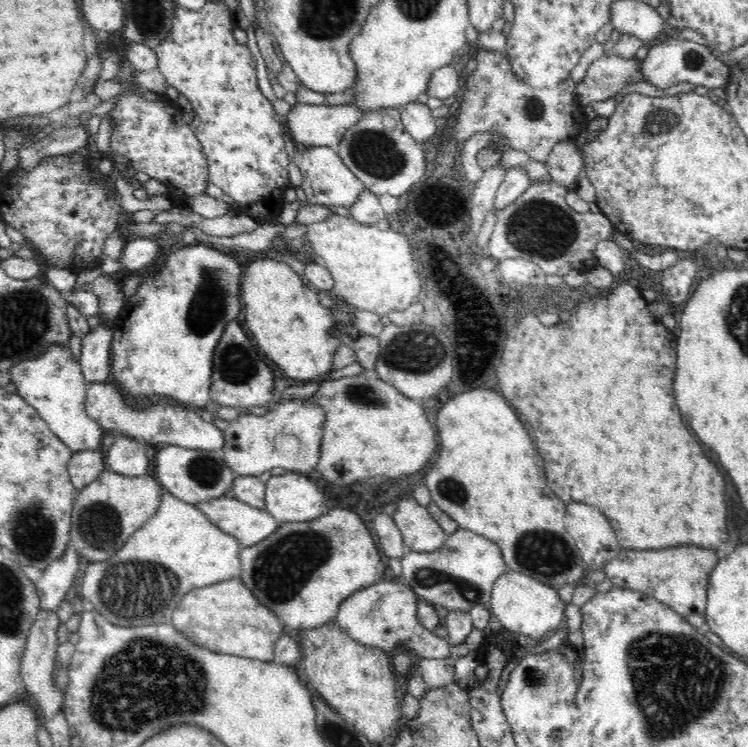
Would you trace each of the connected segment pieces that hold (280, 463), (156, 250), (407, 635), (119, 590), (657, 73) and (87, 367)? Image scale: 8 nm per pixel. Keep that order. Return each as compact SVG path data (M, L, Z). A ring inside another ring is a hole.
M290 399L275 404L271 411L262 416L240 414L228 421L224 433L224 461L235 475L260 476L272 468L285 468L294 473L314 475L320 460L322 430L326 411L318 403L306 403L304 399Z
M140 238L128 241L120 258L122 266L131 271L150 269L153 264L160 262L164 251L154 239Z
M403 581L374 582L350 594L340 605L336 622L345 633L360 644L382 649L389 653L404 649L420 658L444 660L450 657L450 644L442 637L424 628L417 619L419 596Z
M164 490L155 514L126 540L126 544L109 561L84 564L82 575L78 579L79 594L94 604L96 612L118 626L168 623L171 614L174 614L174 608L190 590L230 578L241 578L241 548L236 537L210 522L196 505L188 504Z
M670 33L662 37L661 41L656 45L648 46L650 50L641 64L642 81L653 84L660 90L670 88L680 82L706 86L716 91L728 90L732 69L722 63L706 45L688 42L679 37L670 38Z
M100 321L100 326L81 340L81 372L87 384L111 379L111 342L113 329L110 322Z

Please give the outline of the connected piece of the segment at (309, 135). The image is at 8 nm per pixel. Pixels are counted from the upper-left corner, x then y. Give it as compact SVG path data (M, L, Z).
M298 103L284 117L284 126L289 130L294 144L334 146L344 132L363 118L362 109L356 105L314 105Z

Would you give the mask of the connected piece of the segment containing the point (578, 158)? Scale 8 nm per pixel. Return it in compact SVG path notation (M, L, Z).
M565 139L554 146L545 162L545 167L552 182L568 191L574 191L574 186L584 170L584 159L573 141Z

